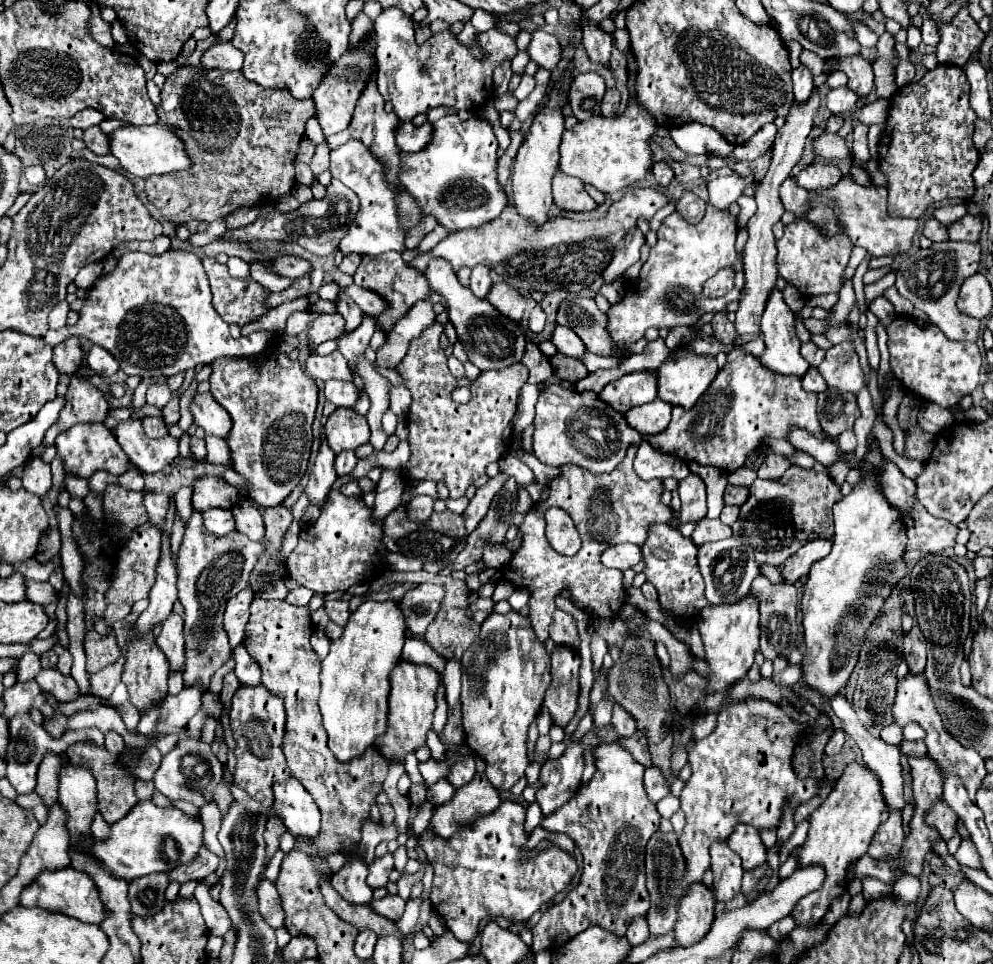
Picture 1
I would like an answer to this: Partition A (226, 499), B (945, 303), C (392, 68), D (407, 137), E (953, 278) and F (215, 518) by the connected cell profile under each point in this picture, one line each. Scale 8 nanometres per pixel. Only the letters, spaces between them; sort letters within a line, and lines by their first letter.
A
B E
C
D
F

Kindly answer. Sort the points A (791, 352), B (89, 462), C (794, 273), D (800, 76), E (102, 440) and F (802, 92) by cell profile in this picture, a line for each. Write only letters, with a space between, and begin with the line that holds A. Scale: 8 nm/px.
A
B E
C
D F

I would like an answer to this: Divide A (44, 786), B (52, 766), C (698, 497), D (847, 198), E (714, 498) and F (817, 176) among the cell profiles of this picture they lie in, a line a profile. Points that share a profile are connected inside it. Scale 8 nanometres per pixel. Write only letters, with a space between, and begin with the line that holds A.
A B
C
D
E
F

